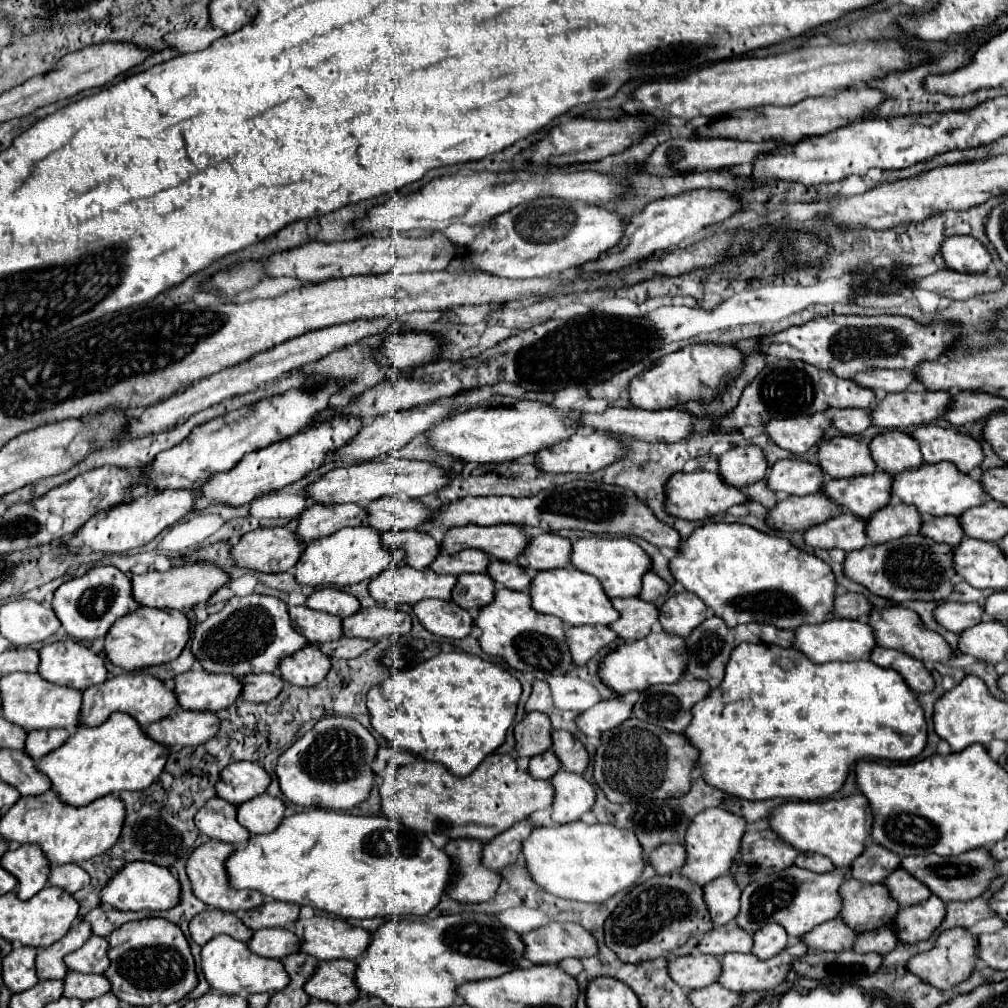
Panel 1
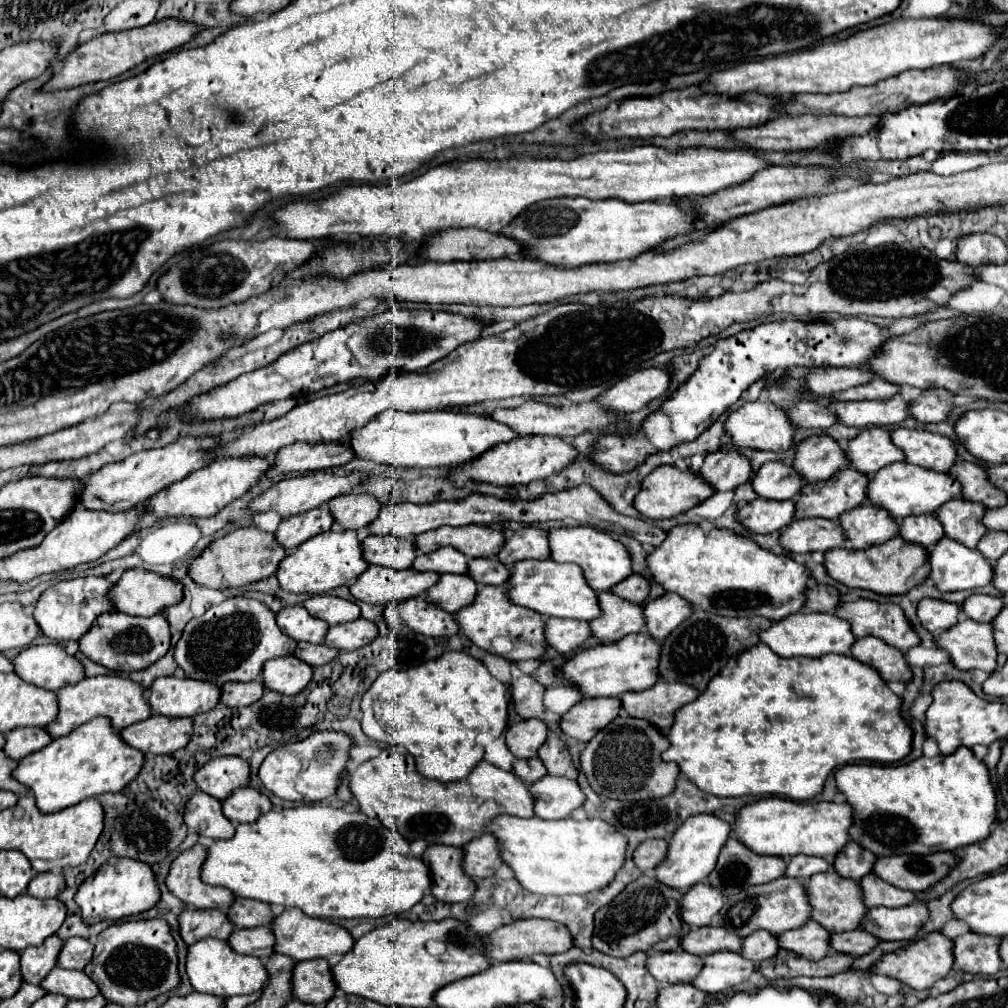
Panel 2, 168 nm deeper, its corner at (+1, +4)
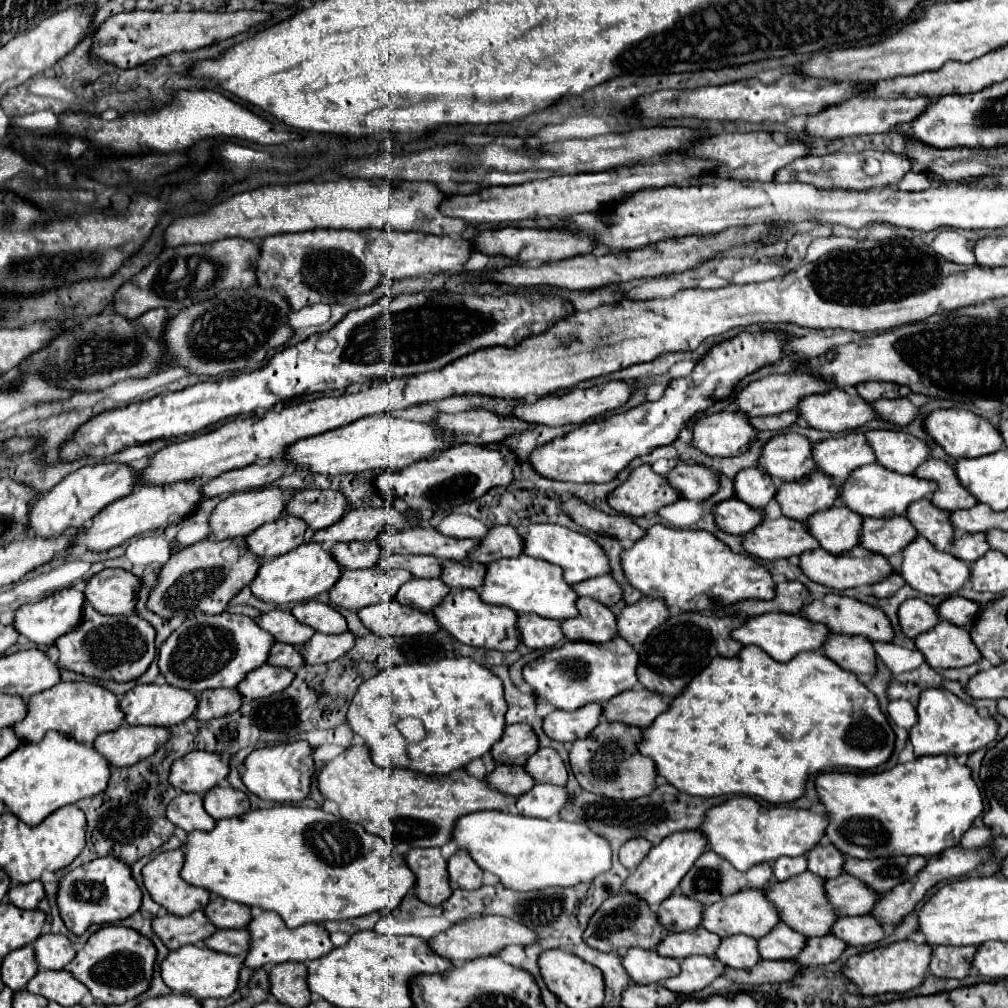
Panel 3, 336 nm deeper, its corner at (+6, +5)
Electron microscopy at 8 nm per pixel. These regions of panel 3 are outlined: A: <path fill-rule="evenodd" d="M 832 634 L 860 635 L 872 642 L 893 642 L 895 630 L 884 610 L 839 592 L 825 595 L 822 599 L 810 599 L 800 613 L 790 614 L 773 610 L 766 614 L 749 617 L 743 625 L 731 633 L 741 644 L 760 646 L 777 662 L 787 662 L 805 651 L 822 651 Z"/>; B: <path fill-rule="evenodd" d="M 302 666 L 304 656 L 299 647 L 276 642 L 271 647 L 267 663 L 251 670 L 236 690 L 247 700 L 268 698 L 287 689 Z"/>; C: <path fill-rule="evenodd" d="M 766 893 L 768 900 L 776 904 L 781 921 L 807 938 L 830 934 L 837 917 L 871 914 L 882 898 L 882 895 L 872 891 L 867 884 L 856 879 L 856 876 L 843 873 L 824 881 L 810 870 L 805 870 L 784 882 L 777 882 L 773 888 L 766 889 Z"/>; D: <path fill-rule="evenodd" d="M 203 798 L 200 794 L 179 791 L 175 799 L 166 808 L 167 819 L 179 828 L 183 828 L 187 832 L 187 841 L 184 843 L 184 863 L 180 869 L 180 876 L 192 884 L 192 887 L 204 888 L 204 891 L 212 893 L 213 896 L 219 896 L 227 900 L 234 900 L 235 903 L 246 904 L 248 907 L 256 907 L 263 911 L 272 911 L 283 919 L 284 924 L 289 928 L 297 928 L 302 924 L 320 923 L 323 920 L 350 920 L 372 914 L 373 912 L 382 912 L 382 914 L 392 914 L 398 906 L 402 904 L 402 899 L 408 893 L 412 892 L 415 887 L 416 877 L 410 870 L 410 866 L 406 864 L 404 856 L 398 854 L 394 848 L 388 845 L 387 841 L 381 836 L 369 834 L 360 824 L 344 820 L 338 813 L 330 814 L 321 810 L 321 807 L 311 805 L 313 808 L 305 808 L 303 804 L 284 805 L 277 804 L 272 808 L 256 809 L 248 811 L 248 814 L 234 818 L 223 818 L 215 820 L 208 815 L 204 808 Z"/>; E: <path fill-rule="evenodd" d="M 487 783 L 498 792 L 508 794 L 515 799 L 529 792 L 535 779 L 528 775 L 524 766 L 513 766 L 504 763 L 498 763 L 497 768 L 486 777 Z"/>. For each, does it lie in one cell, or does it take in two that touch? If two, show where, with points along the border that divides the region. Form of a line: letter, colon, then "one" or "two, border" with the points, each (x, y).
A: two, border (799, 613), (809, 619), (824, 623), (832, 633)
B: two, border (266, 663), (286, 667), (295, 673)
C: two, border (824, 881), (823, 888), (827, 899), (838, 916)
D: two, border (217, 820), (209, 830), (197, 829), (188, 833)
E: one

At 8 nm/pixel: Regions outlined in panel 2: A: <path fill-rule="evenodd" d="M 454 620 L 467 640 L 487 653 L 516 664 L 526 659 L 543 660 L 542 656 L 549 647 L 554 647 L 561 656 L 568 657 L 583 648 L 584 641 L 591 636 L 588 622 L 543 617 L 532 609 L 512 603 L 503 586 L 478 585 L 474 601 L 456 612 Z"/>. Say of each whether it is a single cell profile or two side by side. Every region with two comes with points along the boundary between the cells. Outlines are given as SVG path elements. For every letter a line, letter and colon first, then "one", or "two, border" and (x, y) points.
A: two, border (543, 617), (543, 636), (549, 646)

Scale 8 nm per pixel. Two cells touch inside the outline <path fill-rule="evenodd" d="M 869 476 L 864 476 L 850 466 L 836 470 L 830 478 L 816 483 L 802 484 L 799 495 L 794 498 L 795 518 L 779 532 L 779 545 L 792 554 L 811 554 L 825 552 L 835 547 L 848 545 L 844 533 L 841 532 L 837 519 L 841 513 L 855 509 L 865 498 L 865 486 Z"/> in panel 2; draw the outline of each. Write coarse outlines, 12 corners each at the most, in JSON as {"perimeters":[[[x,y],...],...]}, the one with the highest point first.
{"perimeters":[[[844,466],[802,484],[795,518],[837,522],[866,500],[869,476]],[[794,518],[779,534],[792,554],[848,545],[840,525]]]}

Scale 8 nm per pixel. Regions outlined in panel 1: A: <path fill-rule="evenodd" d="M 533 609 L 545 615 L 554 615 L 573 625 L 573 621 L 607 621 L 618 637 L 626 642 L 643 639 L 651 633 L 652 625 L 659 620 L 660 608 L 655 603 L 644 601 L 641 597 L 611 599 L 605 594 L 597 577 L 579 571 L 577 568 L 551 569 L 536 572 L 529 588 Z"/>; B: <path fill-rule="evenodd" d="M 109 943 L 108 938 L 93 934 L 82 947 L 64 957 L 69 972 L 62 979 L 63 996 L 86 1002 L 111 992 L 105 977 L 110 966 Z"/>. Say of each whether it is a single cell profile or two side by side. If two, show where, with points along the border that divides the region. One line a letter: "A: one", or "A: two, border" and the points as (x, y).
A: two, border (612, 599), (610, 602), (619, 615), (611, 625)
B: two, border (69, 971), (87, 973), (104, 974)

